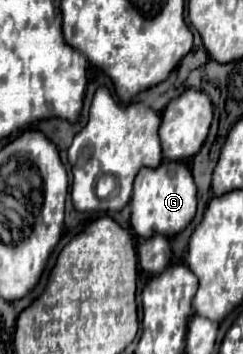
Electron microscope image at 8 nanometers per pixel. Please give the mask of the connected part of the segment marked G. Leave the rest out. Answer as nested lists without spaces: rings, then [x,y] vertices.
[[[162,161],[158,169],[140,169],[132,193],[132,229],[140,239],[154,235],[174,237],[184,231],[196,215],[196,185],[186,163]]]

